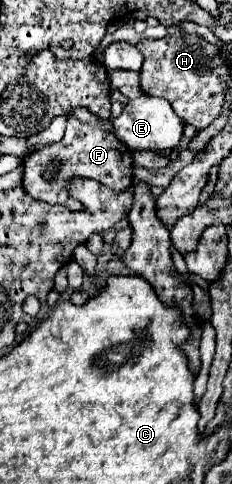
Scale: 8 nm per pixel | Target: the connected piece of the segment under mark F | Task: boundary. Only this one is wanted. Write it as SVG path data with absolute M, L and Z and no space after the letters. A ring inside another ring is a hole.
M68 118L64 138L56 144L44 144L28 152L22 160L22 168L22 186L32 198L50 204L62 204L72 210L76 210L76 200L72 200L64 188L70 176L94 178L114 192L122 192L132 186L132 154L126 144L114 136L108 120L102 120L100 124L84 124L76 118ZM46 170L52 170L50 180L44 178Z

